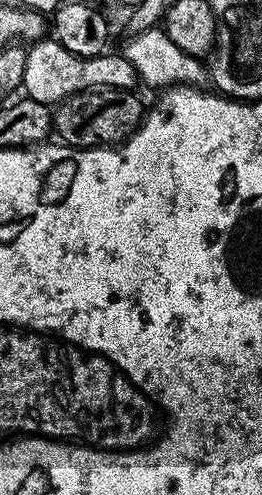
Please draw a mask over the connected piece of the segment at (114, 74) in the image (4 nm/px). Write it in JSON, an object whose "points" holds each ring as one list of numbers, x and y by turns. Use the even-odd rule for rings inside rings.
{"points":[[41,39,33,41,27,46,25,55,25,75,23,79,22,89,28,93,27,96,33,101,42,103,43,105,52,107,57,103,72,97,75,93,81,93,87,89,105,89,112,87,114,89,130,89,135,90,138,85,136,68,128,62,127,56,120,57,113,51,105,51,99,57,79,57,70,51,66,51,66,47,62,47,60,42,55,39]]}

